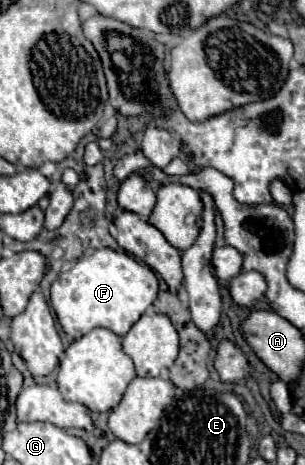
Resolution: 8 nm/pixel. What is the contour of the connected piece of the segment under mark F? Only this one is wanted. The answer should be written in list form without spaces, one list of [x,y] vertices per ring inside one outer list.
[[[97,249],[87,257],[79,257],[69,271],[63,271],[57,277],[51,285],[51,307],[61,329],[73,339],[81,339],[95,327],[105,327],[115,335],[125,335],[155,301],[157,291],[157,277],[145,263],[129,253]]]

